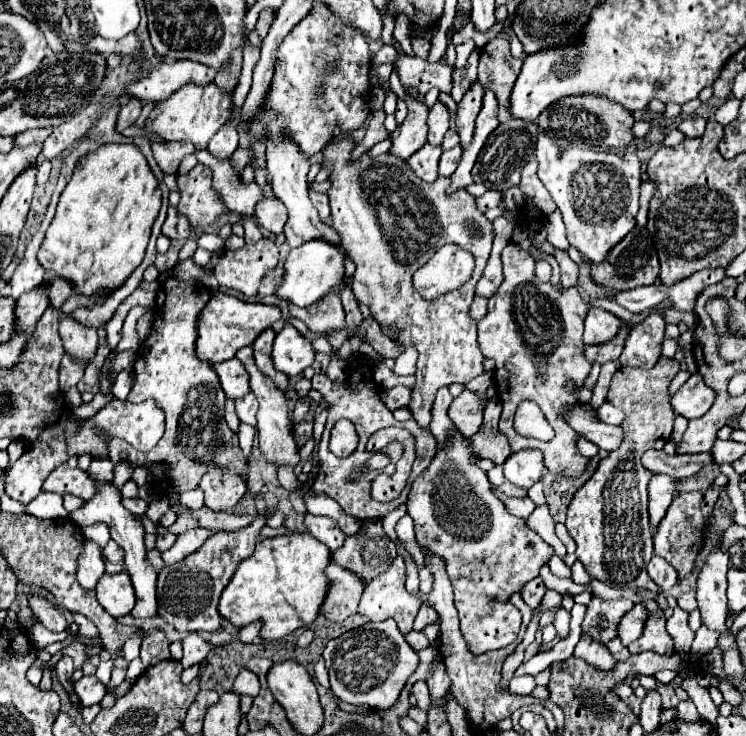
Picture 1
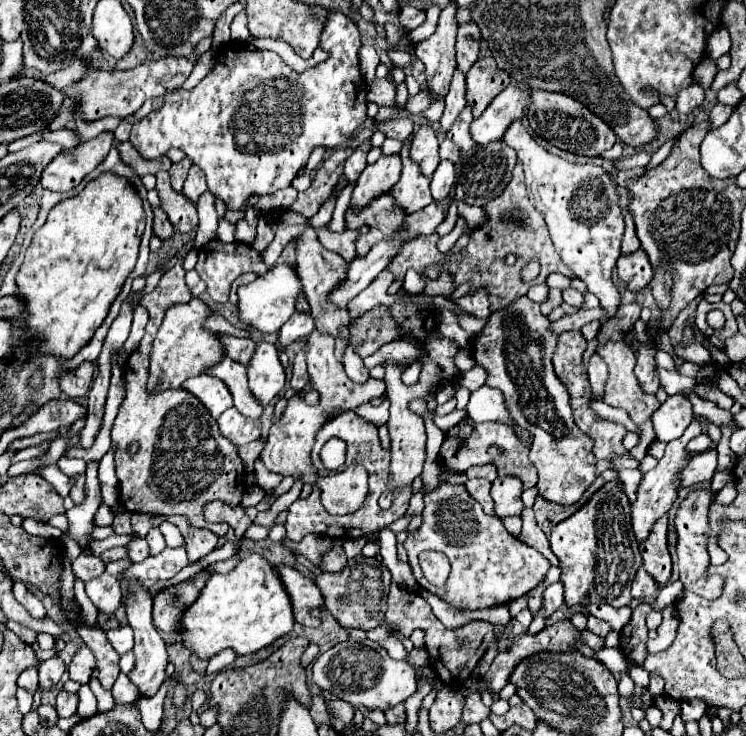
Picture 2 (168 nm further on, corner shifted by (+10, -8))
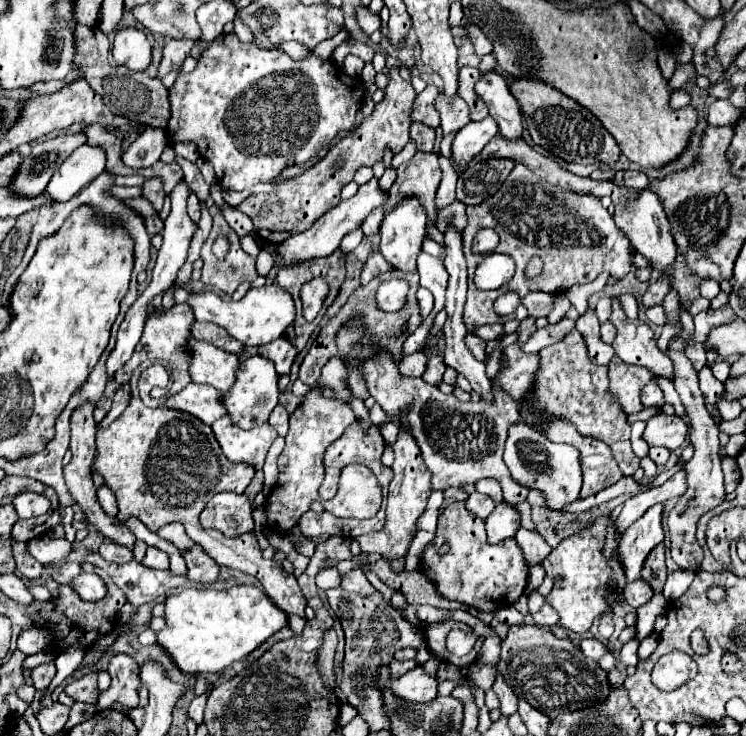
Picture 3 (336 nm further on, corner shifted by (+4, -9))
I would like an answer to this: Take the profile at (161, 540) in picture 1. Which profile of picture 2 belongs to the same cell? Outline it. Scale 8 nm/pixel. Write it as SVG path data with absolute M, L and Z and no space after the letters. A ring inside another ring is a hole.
M135 538L135 540L127 546L127 550L129 550L129 558L131 558L133 562L143 562L143 560L149 556L149 544L147 544L145 538Z

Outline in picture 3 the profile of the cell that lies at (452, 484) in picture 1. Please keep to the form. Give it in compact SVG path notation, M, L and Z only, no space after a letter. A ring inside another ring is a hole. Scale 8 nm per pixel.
M453 503L439 515L433 547L423 551L423 569L441 595L481 611L499 611L513 605L523 595L529 575L529 567L515 539L489 545L485 523L475 519L475 515L465 509L465 503ZM443 543L449 543L451 551L447 555L437 555L437 547Z

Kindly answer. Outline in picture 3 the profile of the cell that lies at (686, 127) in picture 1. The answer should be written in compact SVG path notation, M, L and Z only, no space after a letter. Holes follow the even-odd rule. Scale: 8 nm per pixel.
M635 173L633 177L621 179L621 181L616 181L614 178L609 179L609 181L616 185L623 185L623 187L635 187L635 189L645 189L649 185L649 179L643 173Z

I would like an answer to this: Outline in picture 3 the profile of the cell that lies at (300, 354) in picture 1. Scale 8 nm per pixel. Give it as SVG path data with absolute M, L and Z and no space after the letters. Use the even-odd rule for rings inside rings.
M253 355L245 361L241 361L239 365L239 371L235 375L235 385L231 387L231 391L227 391L227 395L221 395L221 403L225 405L227 409L227 415L231 417L231 421L241 427L241 429L253 429L253 427L259 427L263 425L271 411L275 409L277 405L277 399L279 399L279 387L277 387L277 371L275 371L275 365L261 357L261 355Z

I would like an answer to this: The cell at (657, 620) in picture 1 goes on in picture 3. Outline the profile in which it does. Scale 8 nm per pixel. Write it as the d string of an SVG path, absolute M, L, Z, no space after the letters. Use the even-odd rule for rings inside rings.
M653 595L649 603L645 603L643 607L637 609L637 639L651 635L653 623L655 623L657 615L665 611L665 605L667 605L667 599L663 595Z

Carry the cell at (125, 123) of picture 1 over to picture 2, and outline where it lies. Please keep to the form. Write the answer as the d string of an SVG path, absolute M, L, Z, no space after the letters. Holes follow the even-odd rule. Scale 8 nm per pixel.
M101 132L97 138L87 140L69 154L59 154L45 166L39 184L49 190L65 192L71 186L77 186L109 152L113 146L113 132Z

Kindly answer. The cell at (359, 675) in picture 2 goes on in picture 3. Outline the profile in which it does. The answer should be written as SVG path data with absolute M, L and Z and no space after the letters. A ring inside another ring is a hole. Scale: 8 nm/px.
M381 667L379 683L389 685L397 697L415 701L415 703L427 703L427 701L435 699L437 687L439 687L439 681L435 677L431 677L429 673L425 673L423 667L415 667L413 671L405 673L403 677L395 679L395 681L389 679L387 667Z

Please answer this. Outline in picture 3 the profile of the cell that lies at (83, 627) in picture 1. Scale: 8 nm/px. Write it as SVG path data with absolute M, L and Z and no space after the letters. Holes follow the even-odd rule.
M91 671L87 673L85 677L81 679L75 679L73 683L69 683L65 687L65 693L69 697L73 697L75 701L87 701L87 703L97 703L97 697L99 697L99 689L97 689L97 673Z

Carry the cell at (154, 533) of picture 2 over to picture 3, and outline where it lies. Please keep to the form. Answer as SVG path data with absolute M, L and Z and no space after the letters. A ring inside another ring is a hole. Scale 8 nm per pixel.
M149 547L143 563L145 563L147 567L151 567L151 569L167 569L167 567L169 567L169 557L167 557L167 553Z

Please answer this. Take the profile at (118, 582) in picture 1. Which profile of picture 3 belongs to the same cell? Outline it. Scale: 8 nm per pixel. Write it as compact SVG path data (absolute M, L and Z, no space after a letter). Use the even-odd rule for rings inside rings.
M79 573L77 579L73 579L71 583L71 589L83 599L83 601L99 601L105 597L107 589L105 589L105 583L93 575L93 573Z

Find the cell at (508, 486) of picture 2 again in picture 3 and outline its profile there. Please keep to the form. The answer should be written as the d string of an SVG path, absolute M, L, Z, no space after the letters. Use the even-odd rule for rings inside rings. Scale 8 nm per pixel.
M501 503L493 509L493 513L485 519L485 529L487 529L487 541L489 543L499 543L503 539L515 537L519 529L519 513L513 505Z

